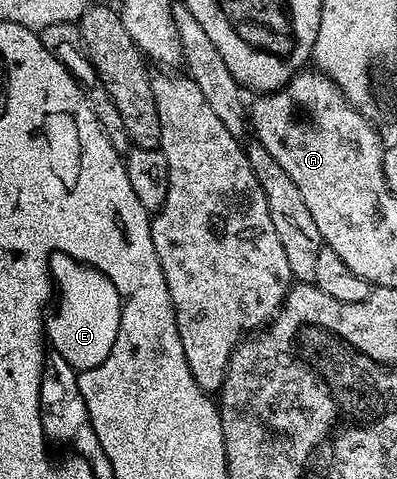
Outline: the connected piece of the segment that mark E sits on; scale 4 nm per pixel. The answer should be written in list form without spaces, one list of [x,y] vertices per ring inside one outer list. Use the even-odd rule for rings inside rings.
[[[64,252],[53,253],[52,258],[55,259],[55,276],[59,276],[63,283],[63,296],[54,301],[46,317],[46,343],[55,347],[54,355],[71,360],[71,364],[79,364],[79,368],[91,368],[91,364],[99,364],[103,356],[108,356],[113,350],[113,342],[117,342],[121,318],[117,311],[115,287],[108,276],[82,260],[74,260]],[[102,304],[103,313],[99,313]]]

